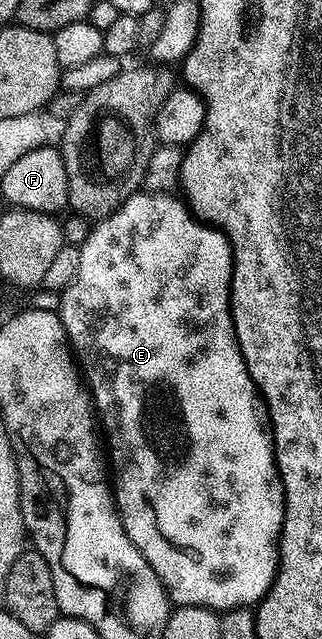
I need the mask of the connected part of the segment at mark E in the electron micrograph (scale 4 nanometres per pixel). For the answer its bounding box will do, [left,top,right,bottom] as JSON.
[59,190,285,614]

